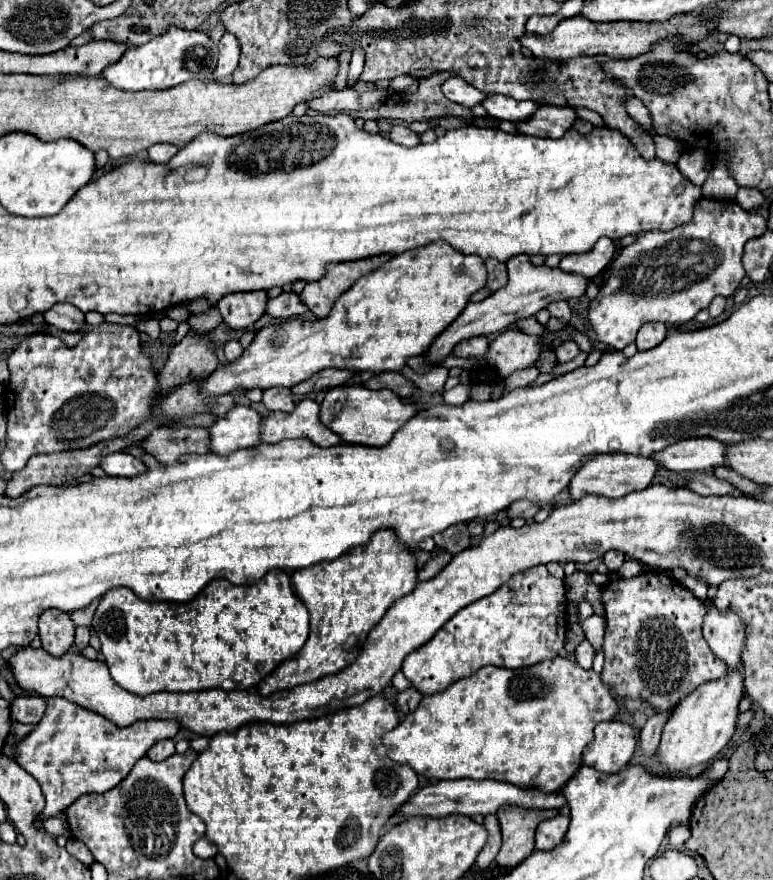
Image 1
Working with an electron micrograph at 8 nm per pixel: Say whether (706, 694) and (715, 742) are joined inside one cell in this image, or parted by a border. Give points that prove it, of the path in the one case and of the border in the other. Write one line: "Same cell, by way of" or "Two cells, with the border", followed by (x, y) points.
Same cell, by way of (712, 740)

